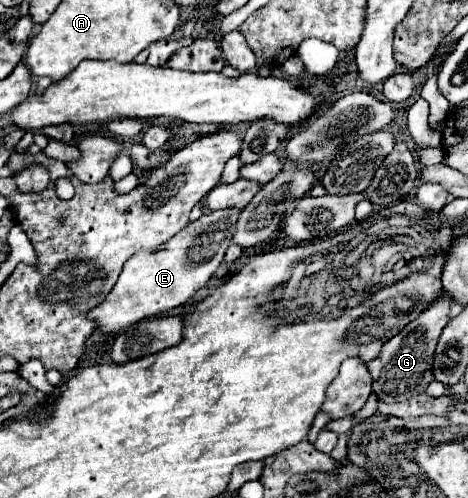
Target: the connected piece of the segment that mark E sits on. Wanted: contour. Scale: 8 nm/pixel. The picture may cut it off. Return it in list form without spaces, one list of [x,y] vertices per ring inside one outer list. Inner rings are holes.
[[[237,209],[213,211],[211,215],[203,215],[195,223],[189,223],[159,251],[141,251],[133,255],[125,263],[113,291],[105,297],[101,305],[87,313],[89,319],[97,323],[103,335],[113,335],[127,325],[133,325],[141,319],[165,315],[167,311],[187,303],[195,295],[195,291],[207,285],[207,281],[221,265],[225,251],[233,239],[237,215]]]

